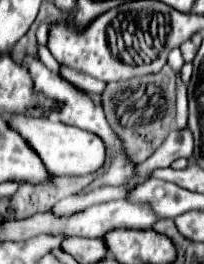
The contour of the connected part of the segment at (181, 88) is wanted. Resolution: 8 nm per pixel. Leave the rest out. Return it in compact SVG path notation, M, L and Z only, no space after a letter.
M178 78L176 83L176 124L177 128L187 126L188 119L188 92L187 86Z

